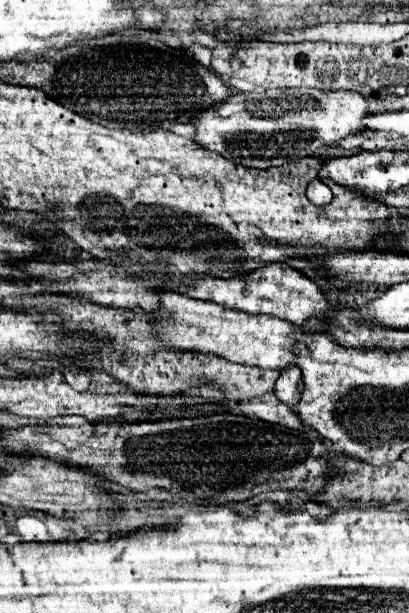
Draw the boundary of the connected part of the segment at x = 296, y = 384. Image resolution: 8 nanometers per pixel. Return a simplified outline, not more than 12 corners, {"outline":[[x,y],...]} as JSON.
{"outline":[[295,365],[281,369],[275,395],[295,409],[303,381]]}

